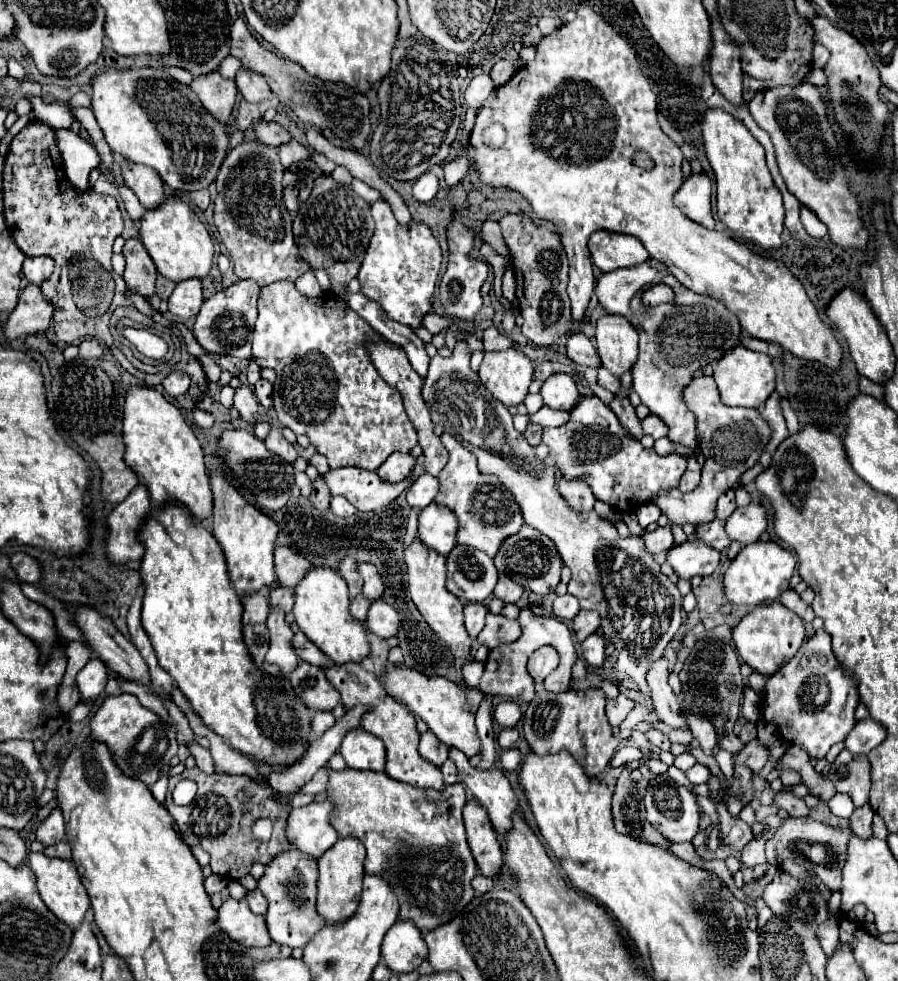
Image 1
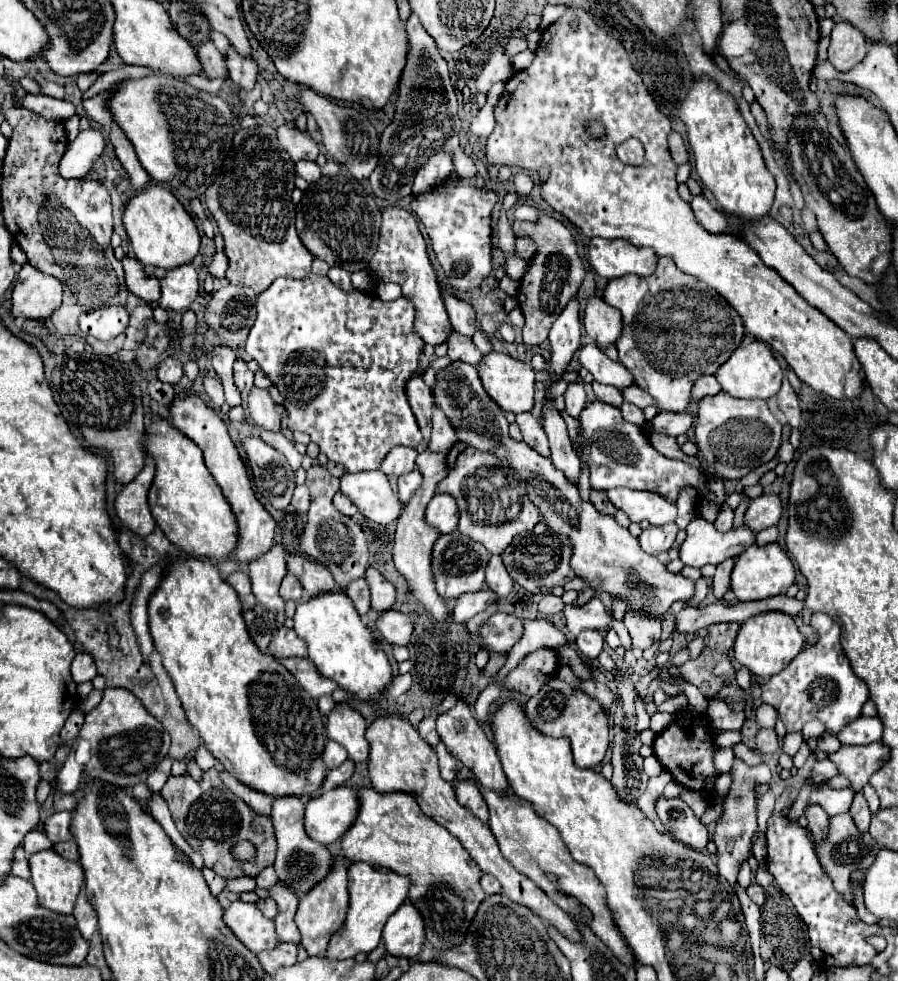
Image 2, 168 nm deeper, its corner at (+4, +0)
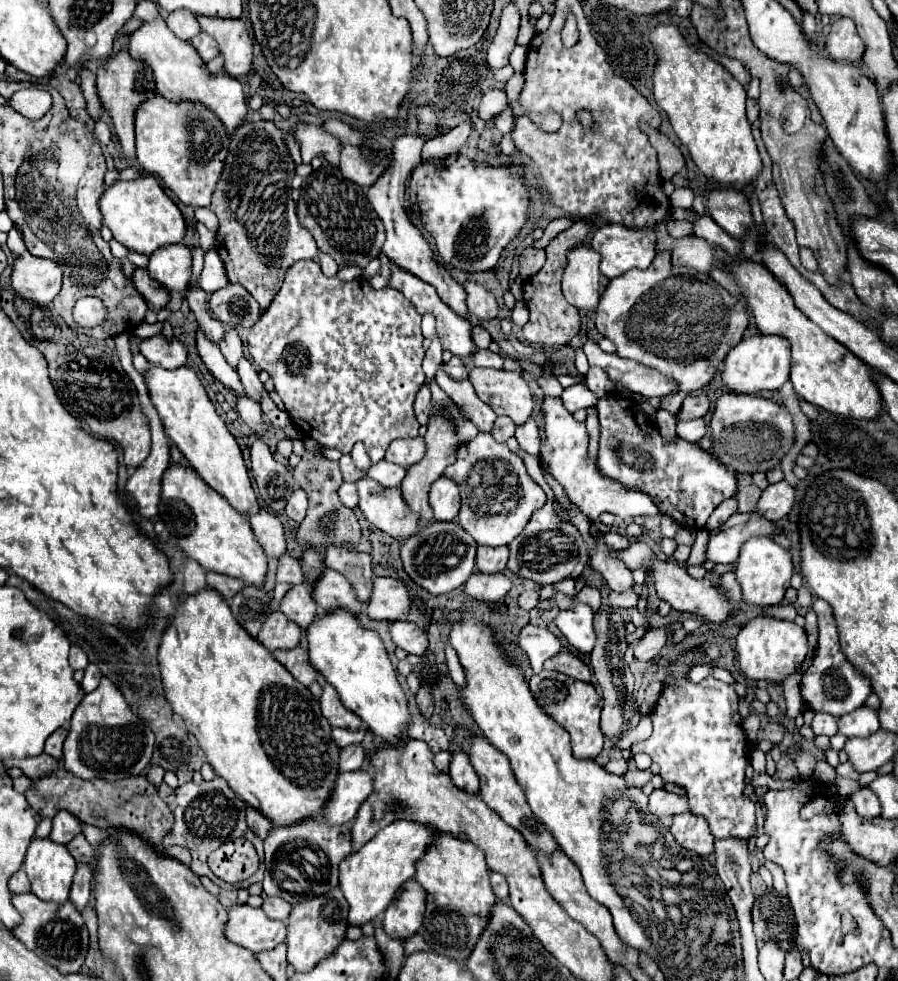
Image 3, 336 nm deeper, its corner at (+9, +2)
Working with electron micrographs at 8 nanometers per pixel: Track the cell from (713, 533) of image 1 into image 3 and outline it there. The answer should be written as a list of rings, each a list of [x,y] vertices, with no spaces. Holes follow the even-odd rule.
[[[733,498],[721,502],[721,504],[715,508],[715,512],[711,514],[711,518],[709,518],[709,522],[707,522],[707,530],[713,530],[713,528],[721,526],[721,524],[723,524],[731,514],[735,514],[735,512],[737,512],[737,502],[733,502]]]

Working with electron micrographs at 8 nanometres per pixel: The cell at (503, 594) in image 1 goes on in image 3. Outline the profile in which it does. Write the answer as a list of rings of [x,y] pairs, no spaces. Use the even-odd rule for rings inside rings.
[[[479,546],[477,548],[477,570],[483,574],[501,574],[505,570],[509,558],[507,546],[491,548],[491,546]]]

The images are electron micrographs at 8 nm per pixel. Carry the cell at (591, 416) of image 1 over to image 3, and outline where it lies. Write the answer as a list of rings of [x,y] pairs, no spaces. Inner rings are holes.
[[[617,396],[601,398],[597,402],[597,412],[599,412],[599,424],[601,424],[599,464],[603,466],[599,472],[605,478],[619,482],[625,488],[633,488],[633,490],[641,490],[641,492],[649,494],[651,500],[661,510],[661,514],[671,516],[681,526],[689,526],[689,528],[695,528],[695,530],[705,528],[713,510],[723,500],[727,500],[735,494],[737,482],[735,482],[735,474],[731,470],[721,466],[717,460],[713,460],[705,450],[701,450],[693,442],[685,442],[685,440],[679,440],[675,444],[665,442],[661,438],[657,426],[653,424],[653,420],[649,420],[649,416],[631,398],[617,398]]]

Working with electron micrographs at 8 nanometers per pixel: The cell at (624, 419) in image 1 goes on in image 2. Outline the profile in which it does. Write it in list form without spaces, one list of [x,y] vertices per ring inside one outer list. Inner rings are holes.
[[[596,380],[592,382],[592,388],[594,388],[594,394],[596,394],[598,400],[608,402],[608,404],[614,404],[614,406],[620,406],[622,404],[622,392],[618,388],[610,388],[610,386],[598,384]]]

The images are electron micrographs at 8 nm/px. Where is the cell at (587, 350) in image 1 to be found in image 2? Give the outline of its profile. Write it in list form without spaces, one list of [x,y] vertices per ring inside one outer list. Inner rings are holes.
[[[586,344],[580,352],[580,364],[594,374],[600,384],[616,386],[618,390],[634,386],[634,378],[622,366],[622,362],[610,360],[596,344]]]

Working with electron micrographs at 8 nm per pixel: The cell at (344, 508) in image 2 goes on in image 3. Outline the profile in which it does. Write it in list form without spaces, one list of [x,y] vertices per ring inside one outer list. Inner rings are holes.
[[[343,482],[339,488],[339,500],[353,510],[357,506],[357,488],[351,482]]]

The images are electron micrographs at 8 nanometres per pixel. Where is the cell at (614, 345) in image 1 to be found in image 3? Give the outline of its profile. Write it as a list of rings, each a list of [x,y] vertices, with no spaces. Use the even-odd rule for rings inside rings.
[[[583,244],[573,248],[561,282],[567,302],[575,308],[595,312],[599,306],[599,276],[599,256]]]

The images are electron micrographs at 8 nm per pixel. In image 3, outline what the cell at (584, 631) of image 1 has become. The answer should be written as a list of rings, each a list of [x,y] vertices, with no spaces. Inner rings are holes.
[[[627,590],[627,592],[609,592],[607,596],[607,606],[609,608],[615,608],[615,610],[625,610],[625,608],[631,608],[637,604],[637,592],[633,590]]]

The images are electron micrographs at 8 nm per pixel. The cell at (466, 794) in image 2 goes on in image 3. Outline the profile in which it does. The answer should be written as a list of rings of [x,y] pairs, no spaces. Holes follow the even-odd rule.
[[[455,752],[453,754],[449,776],[451,776],[453,784],[457,784],[459,790],[463,790],[471,796],[479,794],[479,778],[477,778],[477,772],[473,770],[465,752]]]

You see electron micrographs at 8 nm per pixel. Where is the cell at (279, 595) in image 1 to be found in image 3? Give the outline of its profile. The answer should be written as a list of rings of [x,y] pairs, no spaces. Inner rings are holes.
[[[285,554],[285,558],[281,558],[279,568],[277,568],[277,582],[287,582],[291,586],[301,584],[303,582],[303,570],[297,558]]]

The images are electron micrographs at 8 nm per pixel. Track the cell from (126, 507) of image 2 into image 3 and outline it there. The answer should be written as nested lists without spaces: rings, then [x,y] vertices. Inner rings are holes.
[[[124,331],[123,333],[115,336],[113,340],[117,346],[121,367],[125,370],[127,376],[131,378],[131,381],[137,390],[139,402],[141,402],[141,410],[143,410],[143,414],[145,414],[145,416],[147,416],[147,420],[149,420],[149,426],[151,426],[151,436],[153,436],[153,446],[151,446],[151,454],[147,456],[147,460],[145,460],[145,462],[143,462],[143,464],[141,464],[141,466],[139,466],[139,468],[137,468],[137,470],[129,476],[125,490],[127,490],[127,494],[135,500],[137,510],[139,510],[139,516],[143,516],[143,518],[153,518],[153,516],[157,516],[157,506],[159,506],[161,476],[163,476],[165,468],[169,466],[169,438],[165,436],[165,432],[163,432],[163,424],[161,424],[161,420],[159,420],[159,416],[157,416],[157,410],[155,410],[155,408],[153,408],[153,404],[151,404],[144,378],[133,366],[132,350],[129,341],[130,337],[131,332]]]

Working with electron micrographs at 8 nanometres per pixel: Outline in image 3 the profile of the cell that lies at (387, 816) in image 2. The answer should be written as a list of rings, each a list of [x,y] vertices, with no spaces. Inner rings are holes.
[[[437,830],[433,842],[415,862],[413,878],[427,892],[427,910],[419,930],[421,936],[433,952],[457,962],[465,962],[487,924],[489,906],[497,900],[489,884],[489,868],[485,864],[485,856],[471,842]]]

